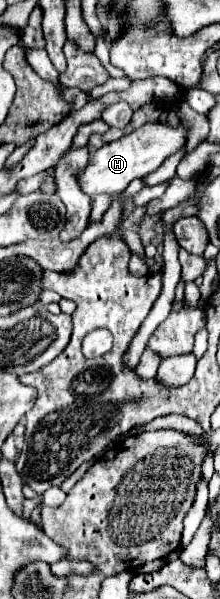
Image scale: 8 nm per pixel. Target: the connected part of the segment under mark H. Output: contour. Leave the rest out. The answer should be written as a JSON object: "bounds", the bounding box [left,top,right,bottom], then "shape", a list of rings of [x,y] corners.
{"bounds":[76,124,188,198],"shape":[[[146,124],[140,126],[138,130],[110,142],[104,144],[102,148],[94,150],[86,168],[76,172],[76,180],[82,188],[84,194],[88,194],[90,198],[98,196],[98,194],[110,194],[116,196],[120,192],[126,190],[126,186],[134,180],[134,178],[142,178],[150,172],[154,172],[170,154],[178,152],[182,148],[182,144],[188,138],[188,128],[186,124],[178,124],[178,126],[168,126],[168,124]]]}

